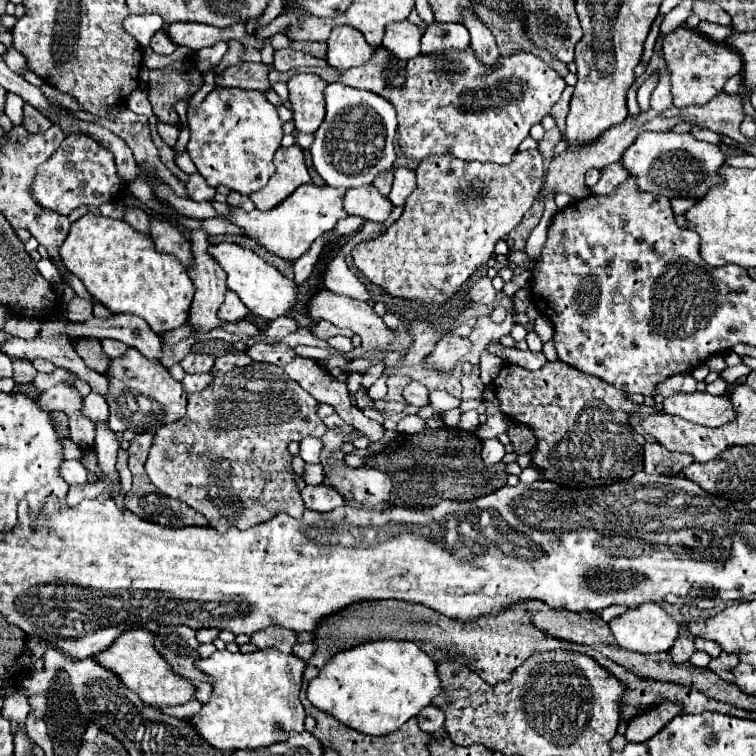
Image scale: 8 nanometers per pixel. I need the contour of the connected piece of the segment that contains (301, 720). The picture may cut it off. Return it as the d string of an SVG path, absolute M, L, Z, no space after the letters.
M275 647L271 649L257 649L253 653L229 653L229 651L215 651L207 659L199 659L197 667L215 679L213 683L213 697L203 711L191 719L197 733L217 749L257 749L267 747L279 741L285 741L291 731L305 731L305 709L299 701L299 691L303 685L303 671L305 661L295 657L293 653L283 653Z

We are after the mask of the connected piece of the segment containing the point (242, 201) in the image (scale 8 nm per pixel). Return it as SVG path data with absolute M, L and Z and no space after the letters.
M231 191L231 193L229 193L227 203L229 203L231 207L241 207L241 209L245 209L245 211L253 211L253 209L255 209L255 205L249 201L249 197L245 197L245 195L237 193L237 191Z

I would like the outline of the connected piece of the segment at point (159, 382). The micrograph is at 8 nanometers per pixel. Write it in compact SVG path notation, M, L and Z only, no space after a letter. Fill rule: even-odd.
M129 347L121 357L111 359L111 365L105 373L109 379L109 427L113 431L135 431L155 433L161 425L179 421L185 415L187 393L183 391L181 383L171 377L169 369L159 359L147 359L139 349ZM141 397L149 397L159 405L141 405Z

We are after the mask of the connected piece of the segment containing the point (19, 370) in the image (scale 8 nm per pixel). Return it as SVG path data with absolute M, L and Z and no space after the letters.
M13 359L13 367L15 367L15 381L17 383L31 383L37 375L37 369L33 367L31 361Z

